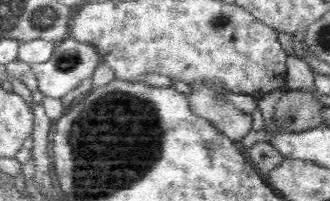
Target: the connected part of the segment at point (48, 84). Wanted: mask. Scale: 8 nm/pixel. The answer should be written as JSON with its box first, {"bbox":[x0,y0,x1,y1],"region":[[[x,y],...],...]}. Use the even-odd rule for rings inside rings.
{"bbox":[31,38,101,98],"region":[[[67,38],[57,43],[54,53],[44,63],[31,63],[32,71],[37,79],[37,96],[61,98],[82,81],[92,77],[94,70],[101,62],[99,50],[91,42],[81,42]]]}

